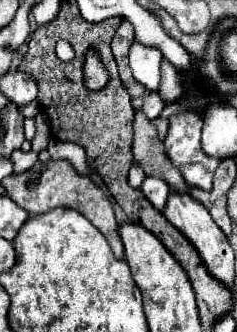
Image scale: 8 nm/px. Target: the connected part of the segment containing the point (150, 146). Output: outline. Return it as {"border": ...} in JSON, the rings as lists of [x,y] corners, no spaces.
{"border":[[[140,108],[134,112],[134,162],[144,166],[146,174],[162,176],[172,190],[186,190],[186,182],[182,180],[182,172],[170,162],[164,142],[158,138],[158,130],[152,120],[144,116]]]}

